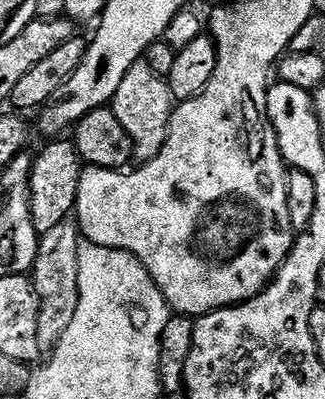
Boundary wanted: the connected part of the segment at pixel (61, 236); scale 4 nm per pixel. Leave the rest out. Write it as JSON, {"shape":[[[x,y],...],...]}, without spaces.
{"shape":[[[73,220],[61,221],[52,231],[41,234],[38,243],[38,254],[34,260],[32,280],[34,290],[40,303],[40,319],[38,320],[38,347],[42,351],[53,350],[62,337],[64,331],[68,331],[68,323],[72,323],[72,315],[76,315],[76,303],[80,303],[80,267],[78,266],[78,242],[80,230]]]}

